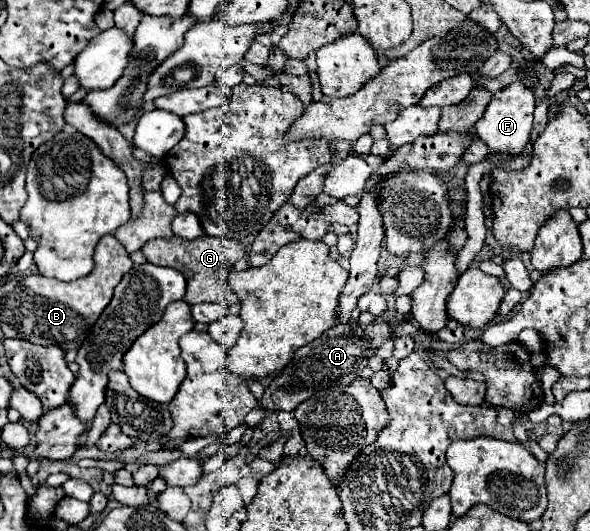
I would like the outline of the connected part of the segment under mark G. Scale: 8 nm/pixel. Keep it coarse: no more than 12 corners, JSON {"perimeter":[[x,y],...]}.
{"perimeter":[[154,238],[148,262],[184,274],[190,306],[236,304],[226,276],[238,240]]}

